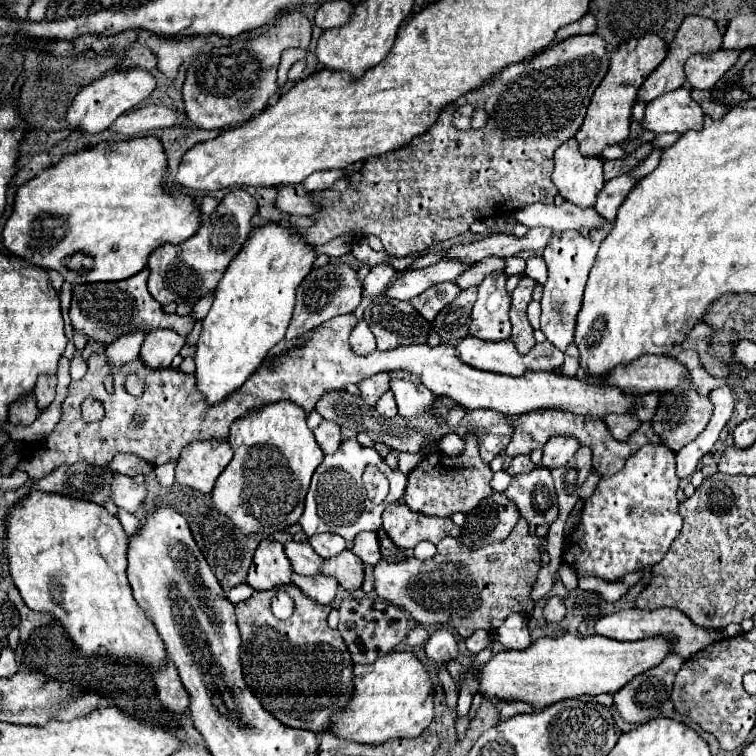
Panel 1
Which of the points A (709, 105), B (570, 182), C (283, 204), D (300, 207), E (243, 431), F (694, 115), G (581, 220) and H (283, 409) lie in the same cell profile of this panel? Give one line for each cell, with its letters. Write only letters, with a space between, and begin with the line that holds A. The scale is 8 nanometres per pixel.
A
B
C D
E H
F
G

